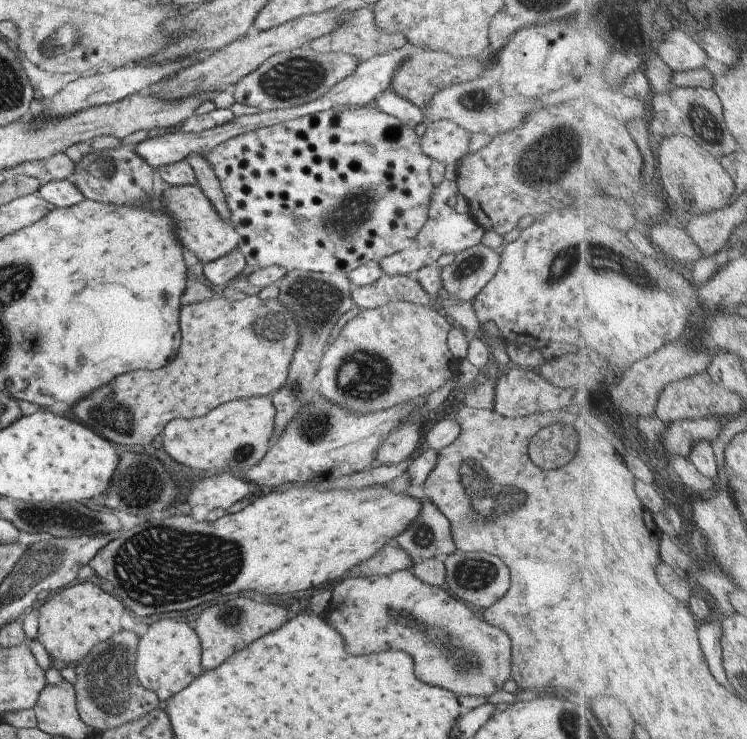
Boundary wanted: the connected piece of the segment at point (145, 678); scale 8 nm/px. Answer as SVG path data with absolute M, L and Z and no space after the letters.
M171 619L156 620L149 624L147 632L137 641L134 671L136 683L153 691L161 704L183 690L203 671L200 666L200 642L193 627Z

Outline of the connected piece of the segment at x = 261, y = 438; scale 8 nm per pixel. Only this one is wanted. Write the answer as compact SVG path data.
M254 396L221 404L199 418L175 418L165 424L162 449L175 462L201 472L241 472L257 464L273 438L275 407L270 396Z

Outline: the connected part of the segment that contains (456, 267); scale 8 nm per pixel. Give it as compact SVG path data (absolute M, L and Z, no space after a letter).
M475 245L457 254L454 254L453 261L440 269L441 292L446 301L471 300L484 286L491 280L496 273L499 264L498 253L483 245Z

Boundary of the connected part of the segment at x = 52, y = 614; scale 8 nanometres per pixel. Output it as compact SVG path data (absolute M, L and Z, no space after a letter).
M88 581L63 588L36 607L34 613L38 620L36 639L57 667L75 665L94 644L122 630L119 618L123 614L123 606L113 596Z

